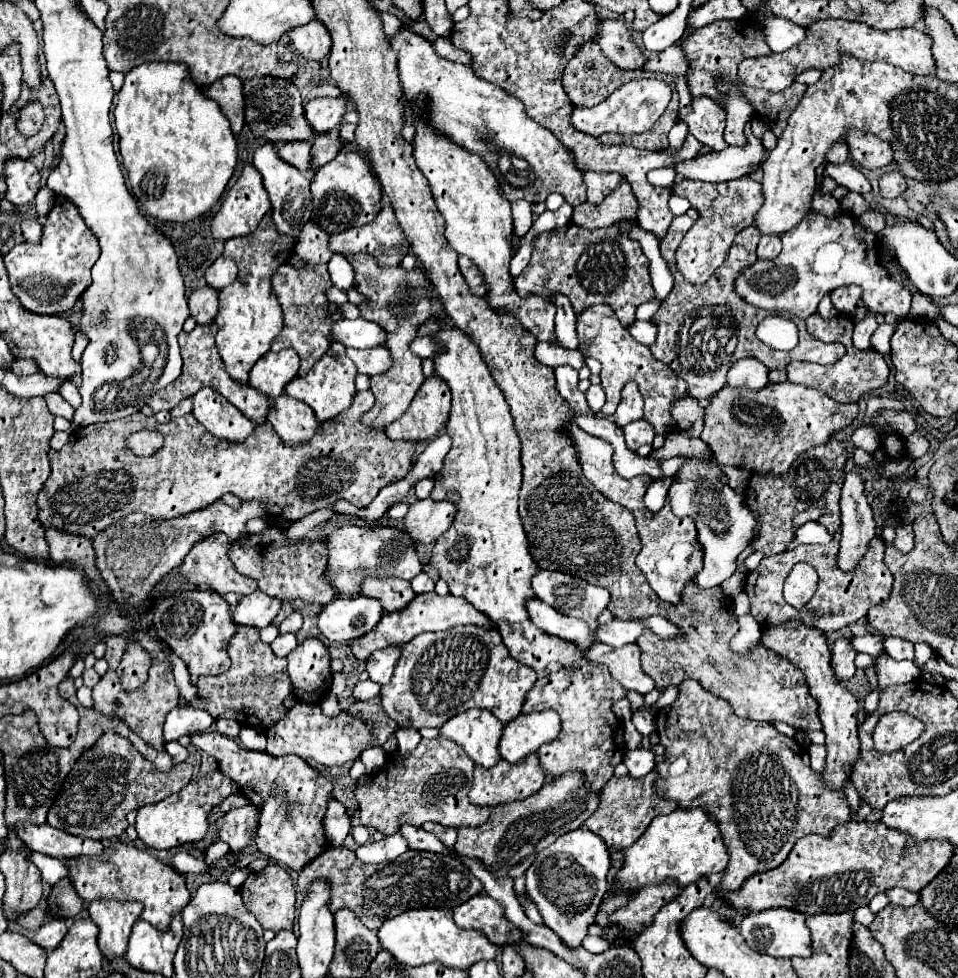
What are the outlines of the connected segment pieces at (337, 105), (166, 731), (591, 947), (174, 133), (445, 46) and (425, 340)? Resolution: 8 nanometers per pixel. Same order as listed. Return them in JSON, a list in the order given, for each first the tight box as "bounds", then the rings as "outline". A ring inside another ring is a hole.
[{"bounds":[305,98,347,132],"outline":[[[315,98],[305,104],[305,118],[309,120],[309,126],[313,132],[327,132],[331,130],[341,116],[345,114],[347,98]]]},{"bounds":[163,702,213,742],"outline":[[[179,702],[165,720],[165,728],[163,728],[163,738],[165,742],[177,740],[179,736],[191,736],[197,732],[205,732],[209,730],[213,724],[213,718],[207,710],[201,708],[193,708],[185,702]]]},{"bounds":[583,936,609,954],"outline":[[[587,936],[583,942],[583,948],[595,954],[603,954],[605,950],[609,950],[609,944],[601,936]]]},{"bounds":[113,64,237,222],"outline":[[[185,64],[135,66],[125,74],[113,116],[131,192],[147,216],[189,222],[211,210],[233,174],[237,140],[219,104],[201,92]]]},{"bounds":[431,38,469,64],"outline":[[[437,38],[435,42],[431,42],[433,44],[433,48],[435,48],[435,52],[441,56],[441,58],[445,58],[445,60],[451,60],[451,62],[461,62],[461,64],[469,64],[469,54],[465,52],[465,50],[459,50],[459,48],[455,48],[451,42],[449,42],[449,38]]]},{"bounds":[411,336,443,358],"outline":[[[419,336],[411,342],[411,350],[421,358],[435,358],[443,352],[443,344],[439,344],[433,336]]]}]

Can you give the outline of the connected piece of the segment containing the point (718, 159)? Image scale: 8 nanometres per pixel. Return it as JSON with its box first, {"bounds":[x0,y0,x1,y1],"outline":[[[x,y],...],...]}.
{"bounds":[675,122,765,182],"outline":[[[751,122],[744,129],[745,146],[727,146],[721,152],[711,152],[701,158],[685,160],[675,164],[677,174],[685,174],[685,178],[697,178],[703,182],[729,182],[735,178],[751,176],[761,170],[765,162],[765,148],[761,140],[751,134]]]}

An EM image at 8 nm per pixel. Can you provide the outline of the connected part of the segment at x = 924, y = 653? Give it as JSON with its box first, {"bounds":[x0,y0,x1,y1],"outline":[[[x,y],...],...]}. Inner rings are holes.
{"bounds":[915,644,933,668],"outline":[[[915,644],[915,666],[923,668],[929,658],[933,658],[931,646],[927,646],[927,644]]]}

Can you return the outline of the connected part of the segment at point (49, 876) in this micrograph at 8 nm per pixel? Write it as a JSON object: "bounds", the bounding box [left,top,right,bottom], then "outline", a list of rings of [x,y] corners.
{"bounds":[29,850,69,884],"outline":[[[31,850],[29,856],[31,856],[31,860],[37,864],[43,882],[47,882],[47,884],[57,884],[57,882],[67,874],[67,870],[69,870],[65,860],[55,860],[55,858],[51,858],[51,856],[43,856],[43,854],[33,852],[33,850]]]}

